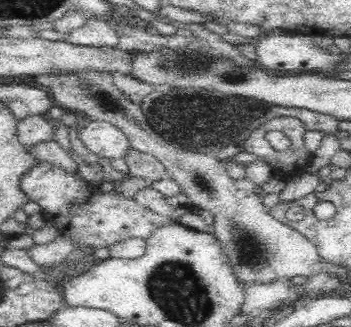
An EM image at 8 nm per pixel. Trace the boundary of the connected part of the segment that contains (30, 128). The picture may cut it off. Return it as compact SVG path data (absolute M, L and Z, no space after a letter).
M41 116L28 117L18 121L17 136L20 147L34 157L37 166L40 166L40 164L48 165L48 163L44 163L44 160L40 160L35 156L33 152L40 144L46 144L54 140L54 129L55 127L52 127L52 123L46 121Z

